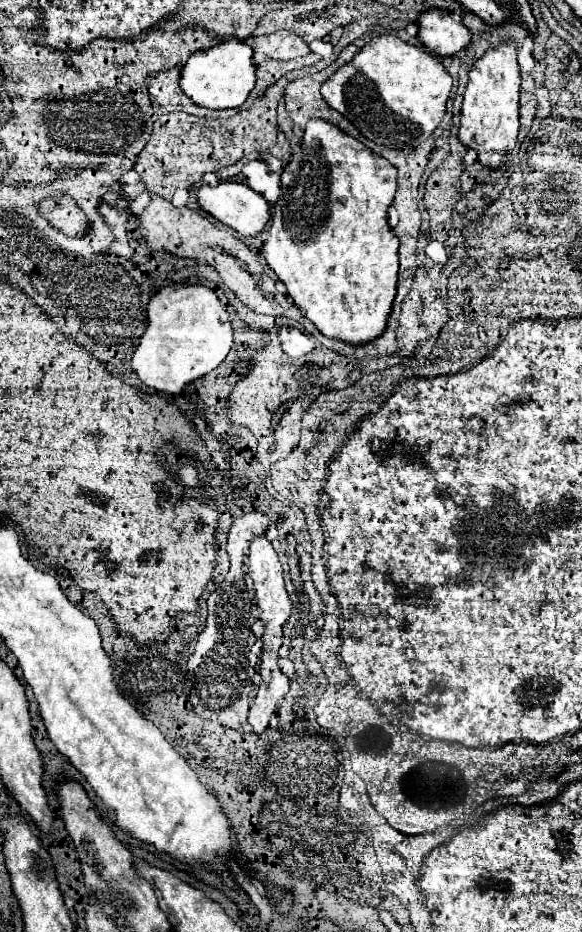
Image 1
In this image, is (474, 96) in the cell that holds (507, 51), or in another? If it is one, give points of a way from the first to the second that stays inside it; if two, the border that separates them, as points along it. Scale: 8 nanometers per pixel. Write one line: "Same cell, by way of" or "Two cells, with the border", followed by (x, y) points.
Same cell, by way of (504, 60), (484, 66), (482, 82)

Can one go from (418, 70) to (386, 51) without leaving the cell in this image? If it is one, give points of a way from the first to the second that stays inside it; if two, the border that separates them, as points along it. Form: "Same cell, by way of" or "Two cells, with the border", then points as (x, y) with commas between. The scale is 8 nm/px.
Same cell, by way of (410, 66)

